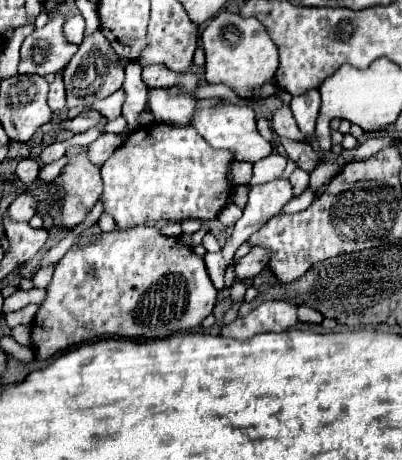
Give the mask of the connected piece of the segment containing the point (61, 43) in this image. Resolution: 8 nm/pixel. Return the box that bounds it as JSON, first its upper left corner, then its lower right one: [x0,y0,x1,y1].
[20,16,78,74]

